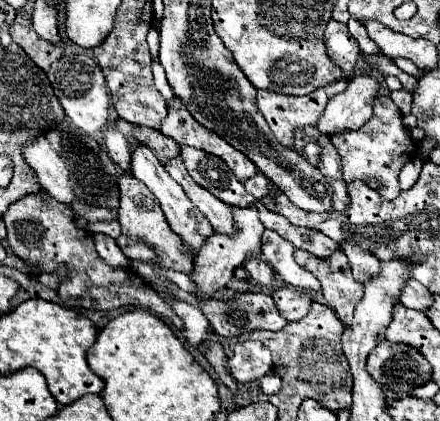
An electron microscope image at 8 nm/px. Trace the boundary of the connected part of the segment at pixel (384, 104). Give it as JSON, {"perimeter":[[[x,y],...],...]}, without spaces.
{"perimeter":[[[382,94],[376,98],[374,114],[372,118],[356,132],[344,132],[344,134],[334,134],[332,144],[338,150],[342,158],[342,178],[344,182],[354,182],[354,180],[378,180],[382,188],[378,188],[378,194],[386,200],[392,200],[400,194],[398,188],[398,172],[400,168],[414,158],[416,152],[416,142],[410,138],[408,130],[402,126],[402,114],[392,102],[390,96]]]}

